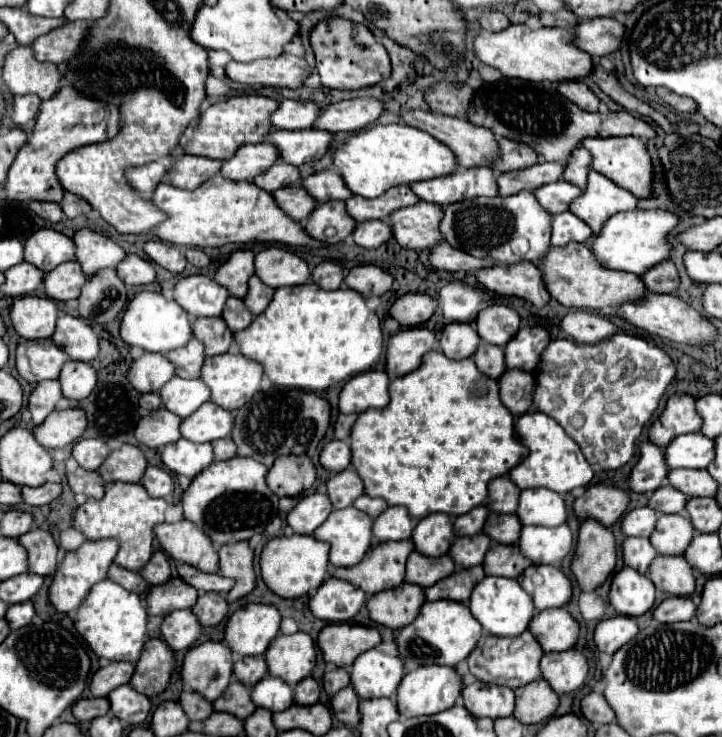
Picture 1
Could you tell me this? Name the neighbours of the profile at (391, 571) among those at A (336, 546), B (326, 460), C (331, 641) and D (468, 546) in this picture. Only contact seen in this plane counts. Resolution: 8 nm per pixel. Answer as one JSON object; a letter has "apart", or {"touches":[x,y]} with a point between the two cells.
{"A":{"touches":[356,562]},"B":"apart","C":"apart","D":"apart"}

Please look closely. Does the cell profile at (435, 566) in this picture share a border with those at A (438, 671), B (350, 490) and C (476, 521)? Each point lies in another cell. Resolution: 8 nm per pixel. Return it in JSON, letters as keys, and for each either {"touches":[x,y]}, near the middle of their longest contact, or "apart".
{"A":"apart","B":"apart","C":"apart"}

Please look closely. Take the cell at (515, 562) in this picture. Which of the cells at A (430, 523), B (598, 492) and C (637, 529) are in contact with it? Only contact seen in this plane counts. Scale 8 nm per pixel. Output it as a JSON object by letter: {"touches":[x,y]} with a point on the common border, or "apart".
{"A":"apart","B":"apart","C":"apart"}

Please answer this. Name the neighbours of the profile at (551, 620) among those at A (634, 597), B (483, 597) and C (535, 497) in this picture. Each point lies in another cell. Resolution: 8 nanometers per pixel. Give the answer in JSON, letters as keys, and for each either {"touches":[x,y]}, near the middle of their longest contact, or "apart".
{"A":"apart","B":{"touches":[529,620]},"C":"apart"}

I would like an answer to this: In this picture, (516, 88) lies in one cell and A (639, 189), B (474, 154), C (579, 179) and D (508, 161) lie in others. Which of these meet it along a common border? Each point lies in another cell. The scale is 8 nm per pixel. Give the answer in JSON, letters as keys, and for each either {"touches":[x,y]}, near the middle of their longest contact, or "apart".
{"A":{"touches":[593,137]},"B":{"touches":[484,127]},"C":{"touches":[571,153]},"D":{"touches":[523,142]}}

